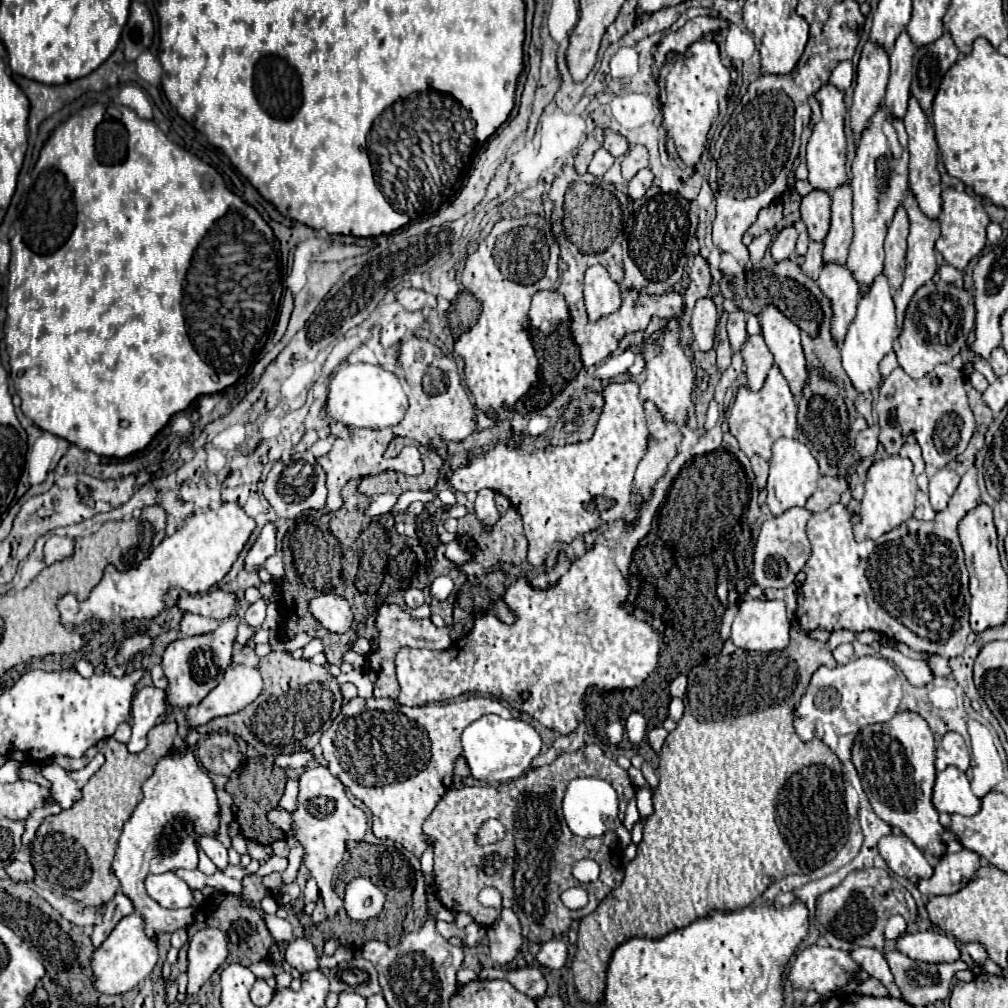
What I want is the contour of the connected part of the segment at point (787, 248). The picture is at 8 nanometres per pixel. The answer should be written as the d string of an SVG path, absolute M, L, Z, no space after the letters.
M794 225L780 229L778 235L774 237L772 245L770 245L772 259L774 259L774 261L778 261L778 259L788 259L788 257L794 253L796 239L798 239L798 231L796 231Z

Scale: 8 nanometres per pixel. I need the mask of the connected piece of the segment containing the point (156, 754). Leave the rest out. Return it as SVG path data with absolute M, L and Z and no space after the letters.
M164 721L150 729L148 745L140 753L128 753L126 745L112 737L98 743L106 761L82 787L82 799L78 799L70 809L46 817L32 841L32 859L54 889L62 887L58 891L66 897L92 907L100 907L116 895L120 883L112 871L112 859L118 837L134 807L142 801L142 783L154 773L158 759L170 753L174 737L176 721Z

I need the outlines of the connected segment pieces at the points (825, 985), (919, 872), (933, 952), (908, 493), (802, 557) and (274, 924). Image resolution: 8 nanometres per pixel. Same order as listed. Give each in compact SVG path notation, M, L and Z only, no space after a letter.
M810 945L796 953L788 979L794 989L812 989L818 995L828 997L836 987L842 987L842 983L850 979L850 971L854 971L854 967L858 965L848 953L832 947Z
M886 835L878 843L878 851L882 859L888 863L888 867L902 877L908 877L916 883L916 879L930 875L932 865L924 857L924 853L904 835Z
M938 931L904 933L896 939L896 947L902 955L924 963L952 963L960 959L956 943Z
M892 455L880 461L874 461L872 467L868 469L866 493L864 493L862 511L860 511L862 521L854 529L854 537L856 539L878 539L878 535L902 525L914 513L916 493L918 493L918 485L916 485L916 477L912 475L910 459Z
M794 507L780 517L772 517L764 521L758 541L754 545L754 579L756 583L766 587L788 587L796 573L806 565L810 555L810 543L806 539L806 523L810 519L810 511L804 507Z
M260 911L260 915L264 917L266 927L268 927L268 931L272 933L274 941L278 941L278 943L288 943L288 941L292 939L292 927L290 927L290 923L288 923L286 919L280 919L280 917L276 917L276 915L266 915L266 913L262 913L262 911Z

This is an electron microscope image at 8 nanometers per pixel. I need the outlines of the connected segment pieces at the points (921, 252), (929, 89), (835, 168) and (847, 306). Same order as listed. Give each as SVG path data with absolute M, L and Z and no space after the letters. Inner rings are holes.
M908 193L904 199L904 209L908 213L910 219L910 235L908 235L908 253L906 253L906 275L904 275L904 283L900 287L900 291L894 291L894 305L896 305L896 321L898 321L898 329L902 329L902 321L904 321L904 311L912 299L912 295L918 291L918 287L922 287L928 279L934 277L938 263L936 263L936 251L934 251L934 243L940 235L940 223L936 219L926 217L920 207L918 201L914 197L914 193Z
M948 31L936 41L922 45L914 55L914 79L910 85L912 95L920 101L924 111L930 111L942 75L958 61L958 47Z
M832 83L822 85L814 93L814 97L820 103L822 119L814 125L810 141L806 145L808 181L812 183L812 187L818 187L818 189L830 193L830 191L834 191L834 187L848 181L848 177L846 177L846 135L844 135L846 105L844 105L844 93L838 87L834 87Z
M824 263L820 269L818 285L824 291L824 295L832 301L832 309L834 309L832 335L838 343L842 343L850 319L854 319L860 285L856 283L854 273L840 263Z

